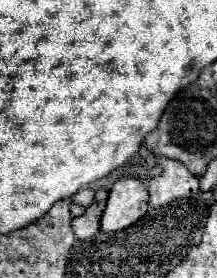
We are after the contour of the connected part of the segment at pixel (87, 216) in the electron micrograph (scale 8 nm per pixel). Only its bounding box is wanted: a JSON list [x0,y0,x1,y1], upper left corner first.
[71,188,109,240]

